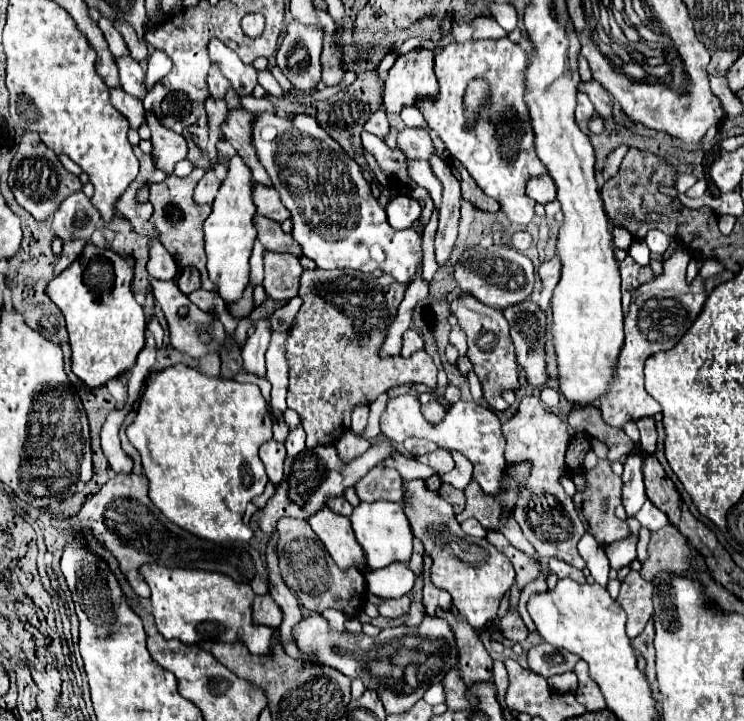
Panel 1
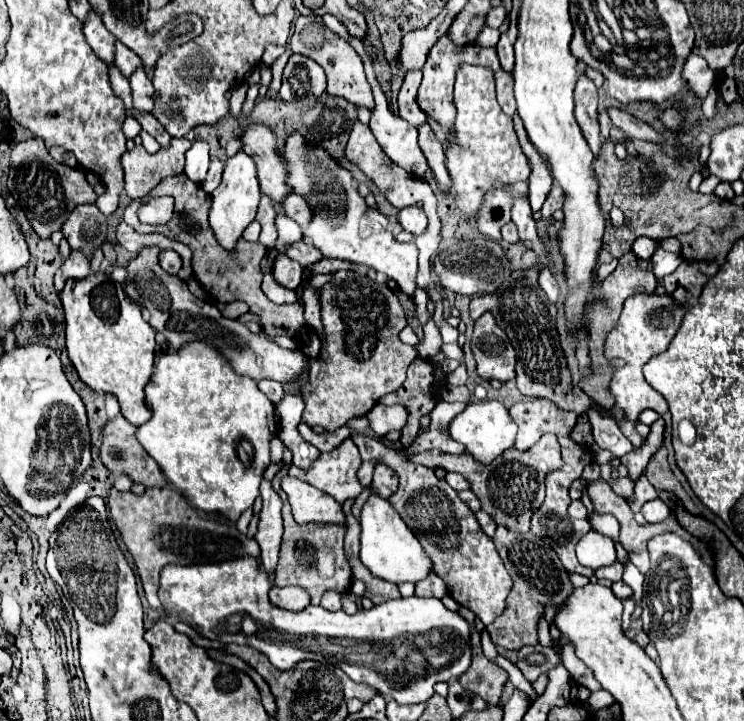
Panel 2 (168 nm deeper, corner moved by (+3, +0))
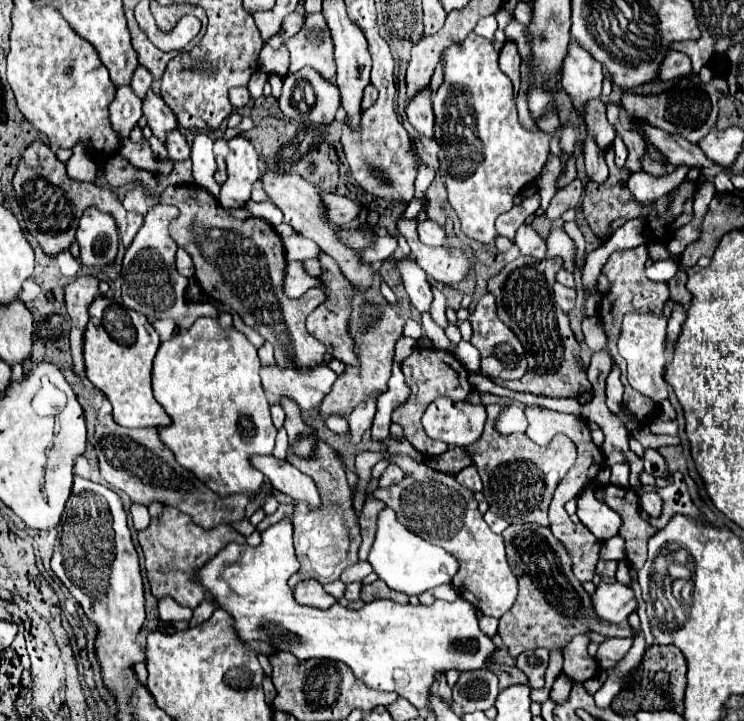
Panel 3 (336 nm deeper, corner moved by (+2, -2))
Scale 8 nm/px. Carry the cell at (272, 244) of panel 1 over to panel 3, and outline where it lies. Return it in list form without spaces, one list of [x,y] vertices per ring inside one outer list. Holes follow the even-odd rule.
[[[321,253],[321,255],[319,255],[319,261],[321,261],[321,267],[323,267],[321,279],[323,279],[323,283],[329,287],[331,293],[329,293],[325,305],[317,307],[317,309],[307,317],[307,329],[309,329],[309,333],[313,333],[319,341],[325,343],[327,351],[329,351],[335,359],[343,361],[345,365],[357,367],[357,365],[359,365],[359,357],[357,357],[357,353],[355,353],[355,341],[353,341],[353,337],[349,337],[349,305],[351,305],[351,301],[353,301],[353,285],[349,283],[349,279],[347,279],[345,275],[341,275],[339,265],[337,265],[329,255]]]

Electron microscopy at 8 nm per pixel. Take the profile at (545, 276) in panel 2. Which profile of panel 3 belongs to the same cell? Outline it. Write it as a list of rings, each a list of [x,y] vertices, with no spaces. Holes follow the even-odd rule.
[[[555,283],[553,293],[555,293],[557,305],[559,305],[565,313],[569,313],[569,311],[575,307],[575,297],[577,297],[577,295],[575,295],[575,289],[569,289],[569,287],[561,285],[561,283]]]

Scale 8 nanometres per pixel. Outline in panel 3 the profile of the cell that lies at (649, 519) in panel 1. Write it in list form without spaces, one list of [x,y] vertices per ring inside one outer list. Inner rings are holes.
[[[655,491],[641,495],[641,507],[643,507],[651,517],[659,517],[659,515],[661,515],[661,505],[663,505],[663,501],[661,501],[661,497],[659,497]]]

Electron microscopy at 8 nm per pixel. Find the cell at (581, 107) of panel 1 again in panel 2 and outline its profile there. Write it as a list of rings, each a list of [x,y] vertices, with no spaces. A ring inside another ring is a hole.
[[[580,75],[578,83],[576,83],[576,89],[574,89],[574,117],[592,149],[594,155],[598,155],[600,151],[600,127],[598,127],[598,113],[596,113],[596,107],[598,107],[598,93],[596,93],[596,85]]]

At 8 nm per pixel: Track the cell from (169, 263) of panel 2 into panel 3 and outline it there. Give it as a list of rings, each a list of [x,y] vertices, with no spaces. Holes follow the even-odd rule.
[[[179,249],[179,251],[177,251],[175,265],[177,265],[177,269],[179,269],[179,273],[181,273],[181,275],[185,275],[185,277],[193,277],[193,275],[195,275],[193,261],[191,261],[189,253],[185,253],[185,249]]]

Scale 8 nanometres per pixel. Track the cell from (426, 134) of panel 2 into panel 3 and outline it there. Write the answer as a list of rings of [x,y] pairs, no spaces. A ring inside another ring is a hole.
[[[425,89],[425,93],[417,93],[417,97],[413,97],[413,101],[409,101],[407,105],[407,117],[409,123],[421,133],[421,135],[433,135],[433,109],[431,109],[431,89]]]

